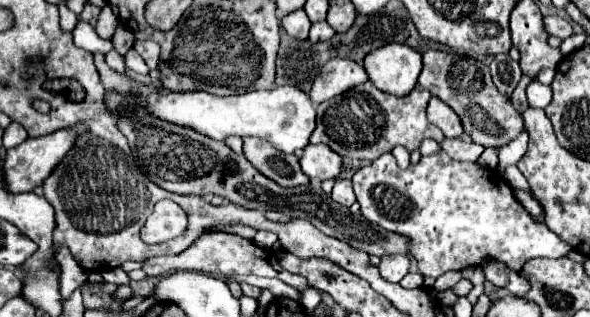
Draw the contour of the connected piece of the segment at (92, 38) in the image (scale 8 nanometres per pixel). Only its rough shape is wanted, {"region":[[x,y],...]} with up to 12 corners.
{"region":[[80,20],[72,32],[74,44],[92,54],[110,52],[112,42]]}

